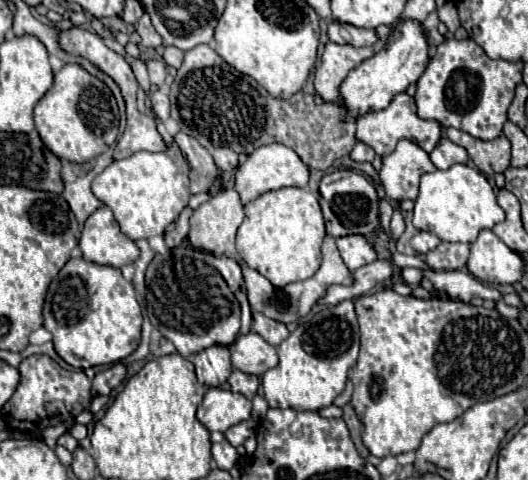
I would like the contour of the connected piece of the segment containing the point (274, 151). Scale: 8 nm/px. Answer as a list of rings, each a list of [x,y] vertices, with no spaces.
[[[271,143],[271,145],[263,145],[259,149],[255,149],[247,161],[237,169],[235,173],[235,191],[239,193],[243,205],[253,201],[255,197],[273,191],[273,189],[281,189],[281,187],[307,187],[309,181],[309,167],[299,159],[299,155],[291,149],[285,147],[281,143]]]

